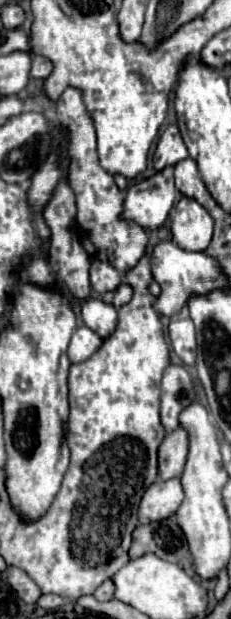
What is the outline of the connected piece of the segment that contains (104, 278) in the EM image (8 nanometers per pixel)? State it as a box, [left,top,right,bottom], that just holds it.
[91,262,121,294]

